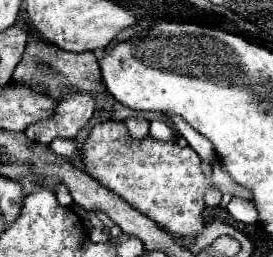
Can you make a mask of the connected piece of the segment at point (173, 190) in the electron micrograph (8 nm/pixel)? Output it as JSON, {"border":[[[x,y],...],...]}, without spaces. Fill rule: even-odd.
{"border":[[[115,120],[95,124],[89,130],[85,144],[81,146],[81,158],[85,172],[93,180],[115,192],[127,204],[133,204],[135,210],[143,212],[175,238],[197,236],[203,230],[203,196],[207,188],[217,188],[219,192],[231,196],[235,194],[241,198],[251,198],[251,192],[237,186],[219,160],[213,162],[211,176],[205,176],[201,172],[199,154],[189,146],[181,148],[177,142],[163,142],[153,136],[135,140],[129,136],[127,126]]]}

